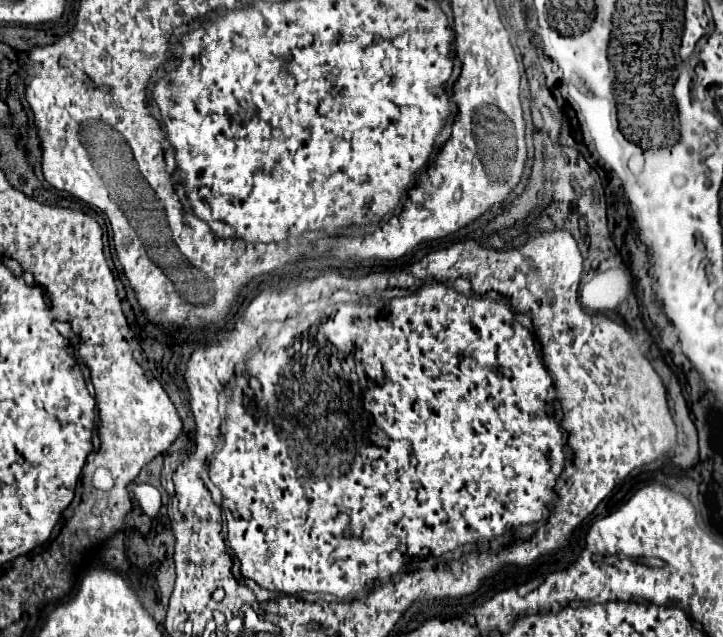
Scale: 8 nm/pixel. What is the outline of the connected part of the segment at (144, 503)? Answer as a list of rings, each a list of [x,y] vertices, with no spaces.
[[[135,484],[133,496],[145,514],[157,516],[159,508],[161,508],[161,494],[157,488],[153,488],[151,484]]]

